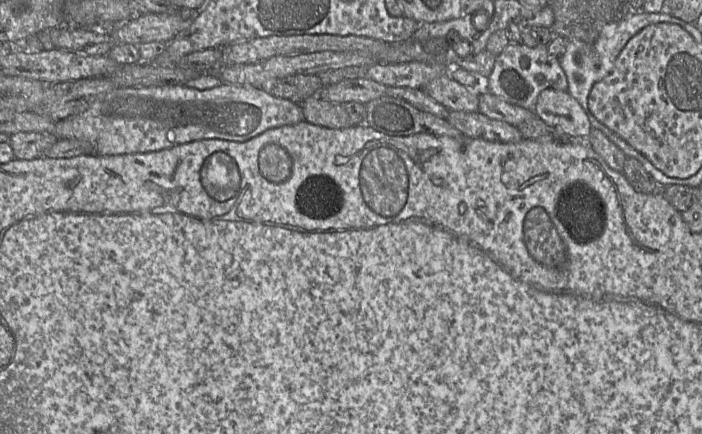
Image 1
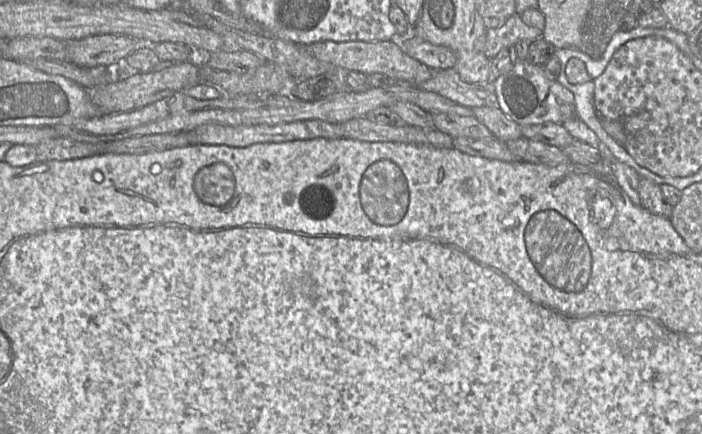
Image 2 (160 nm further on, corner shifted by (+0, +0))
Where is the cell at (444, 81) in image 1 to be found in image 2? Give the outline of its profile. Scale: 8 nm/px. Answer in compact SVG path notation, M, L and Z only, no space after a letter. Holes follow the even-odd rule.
M474 107L472 111L473 116L501 141L513 140L524 136L519 124L508 118L499 107Z

